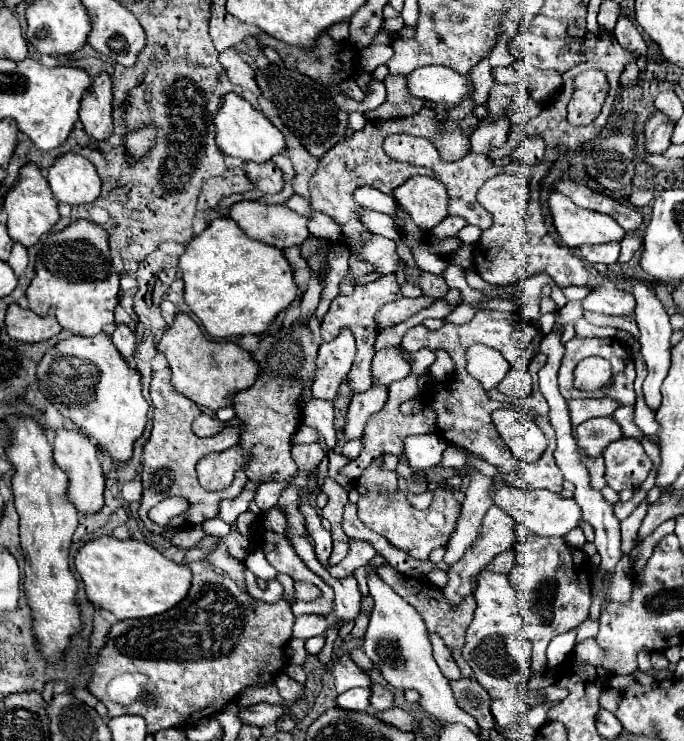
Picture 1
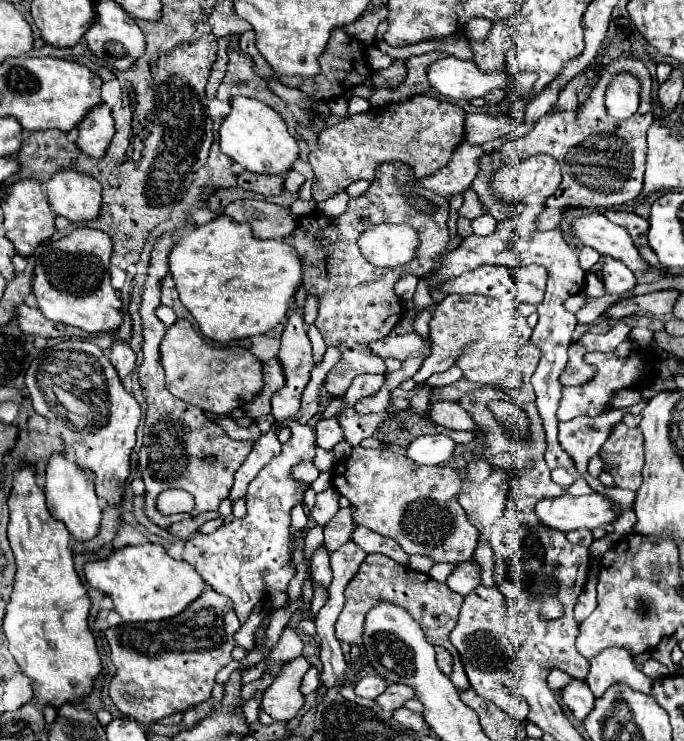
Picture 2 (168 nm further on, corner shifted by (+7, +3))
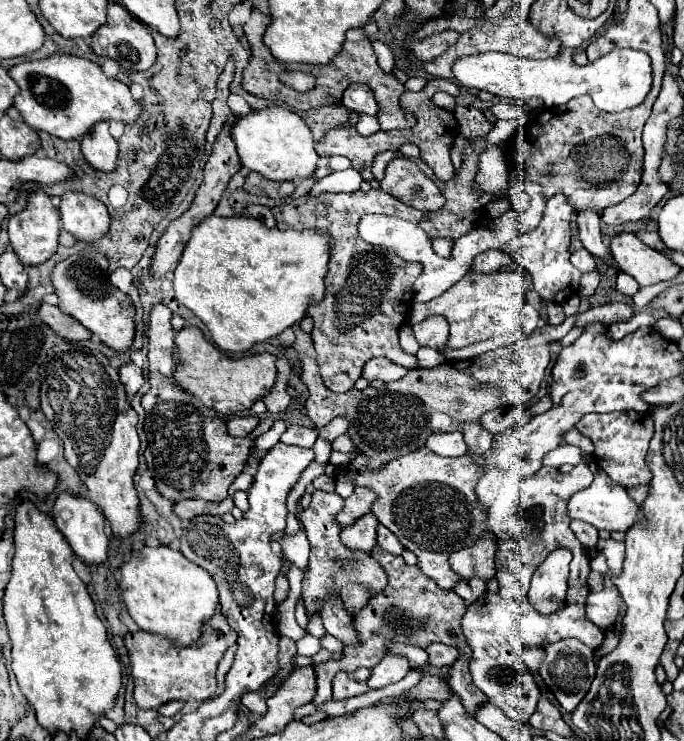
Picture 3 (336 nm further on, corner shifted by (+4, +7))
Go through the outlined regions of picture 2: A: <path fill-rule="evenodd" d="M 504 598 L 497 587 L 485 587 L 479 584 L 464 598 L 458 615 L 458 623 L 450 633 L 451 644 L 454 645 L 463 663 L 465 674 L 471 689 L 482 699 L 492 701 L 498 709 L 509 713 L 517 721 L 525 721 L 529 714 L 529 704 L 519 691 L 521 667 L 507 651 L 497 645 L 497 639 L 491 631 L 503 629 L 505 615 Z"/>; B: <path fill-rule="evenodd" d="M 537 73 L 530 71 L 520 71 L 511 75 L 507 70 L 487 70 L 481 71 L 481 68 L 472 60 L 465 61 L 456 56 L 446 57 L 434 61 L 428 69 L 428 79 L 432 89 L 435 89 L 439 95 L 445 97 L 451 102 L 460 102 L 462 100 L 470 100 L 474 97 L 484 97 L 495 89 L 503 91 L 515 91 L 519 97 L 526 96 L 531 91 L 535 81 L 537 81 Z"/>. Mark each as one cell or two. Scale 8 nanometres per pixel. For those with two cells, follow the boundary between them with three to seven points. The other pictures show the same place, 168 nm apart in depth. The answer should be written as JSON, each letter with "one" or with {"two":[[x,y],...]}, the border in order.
{"A":"one","B":"one"}

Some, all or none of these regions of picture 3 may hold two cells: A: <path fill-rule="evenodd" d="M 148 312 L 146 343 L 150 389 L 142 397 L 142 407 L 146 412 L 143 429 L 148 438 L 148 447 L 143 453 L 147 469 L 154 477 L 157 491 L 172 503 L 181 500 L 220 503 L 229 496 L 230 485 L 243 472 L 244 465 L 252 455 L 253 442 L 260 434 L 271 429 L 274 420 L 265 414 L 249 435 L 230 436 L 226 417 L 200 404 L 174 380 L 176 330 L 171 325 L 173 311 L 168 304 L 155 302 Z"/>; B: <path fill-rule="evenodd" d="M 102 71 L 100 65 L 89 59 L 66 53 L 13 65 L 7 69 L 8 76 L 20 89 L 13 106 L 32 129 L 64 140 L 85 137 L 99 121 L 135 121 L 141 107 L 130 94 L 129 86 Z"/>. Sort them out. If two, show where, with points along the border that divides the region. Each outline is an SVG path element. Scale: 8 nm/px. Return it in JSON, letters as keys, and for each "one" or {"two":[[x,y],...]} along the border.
{"A":"one","B":"one"}

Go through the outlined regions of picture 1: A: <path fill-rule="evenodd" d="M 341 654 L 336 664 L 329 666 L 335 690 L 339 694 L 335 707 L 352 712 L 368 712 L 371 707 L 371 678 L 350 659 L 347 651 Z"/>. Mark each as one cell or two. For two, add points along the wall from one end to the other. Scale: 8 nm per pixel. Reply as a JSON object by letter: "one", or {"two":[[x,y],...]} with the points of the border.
{"A":{"two":[[369,686],[352,687],[339,695]]}}

